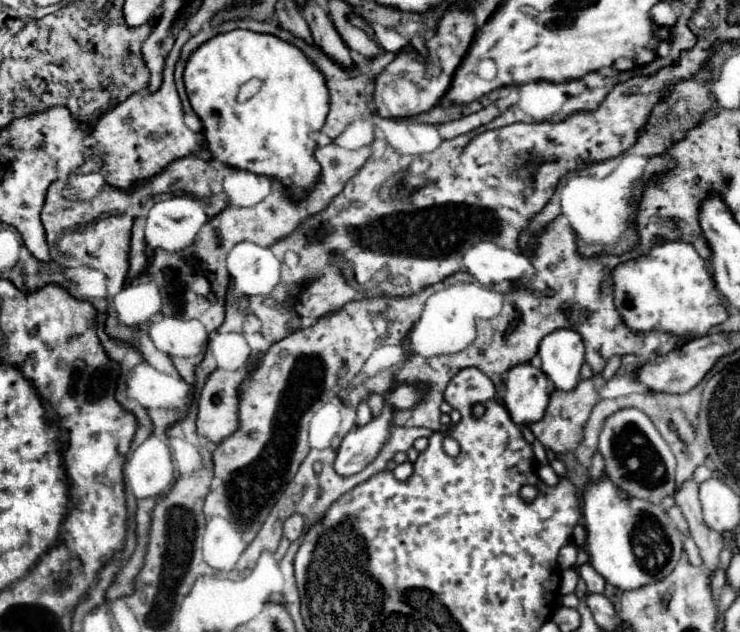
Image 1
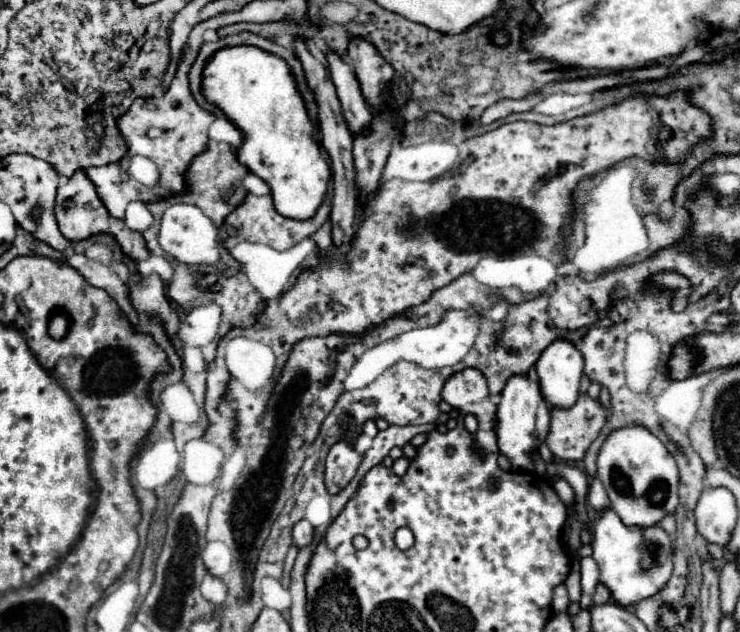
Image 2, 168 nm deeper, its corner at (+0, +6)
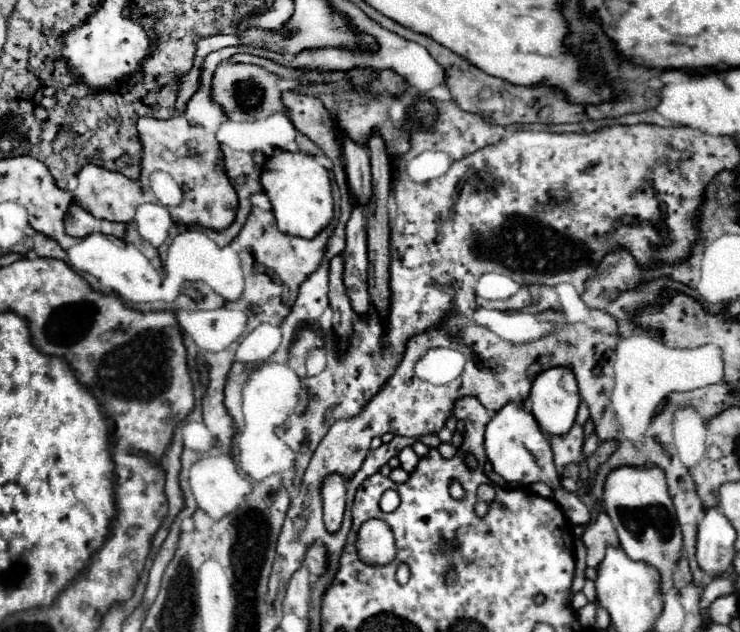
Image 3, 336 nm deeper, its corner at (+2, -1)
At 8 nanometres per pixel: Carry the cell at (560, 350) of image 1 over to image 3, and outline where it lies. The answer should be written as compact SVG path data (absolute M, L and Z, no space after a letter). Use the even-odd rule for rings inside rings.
M551 367L551 369L539 373L533 381L529 397L533 403L531 411L547 435L565 435L571 429L571 425L575 423L581 395L579 395L575 373L569 367Z

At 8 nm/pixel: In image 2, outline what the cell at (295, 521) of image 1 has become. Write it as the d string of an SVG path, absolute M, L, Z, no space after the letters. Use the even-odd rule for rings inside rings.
M299 520L293 528L293 540L299 548L309 546L313 542L313 526L307 520Z

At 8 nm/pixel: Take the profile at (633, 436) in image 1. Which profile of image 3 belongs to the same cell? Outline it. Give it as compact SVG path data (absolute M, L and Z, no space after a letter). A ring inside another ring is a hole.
M623 465L613 469L605 479L601 509L611 517L627 557L657 567L661 573L661 591L667 593L671 587L671 569L681 557L681 529L665 471L657 465Z

